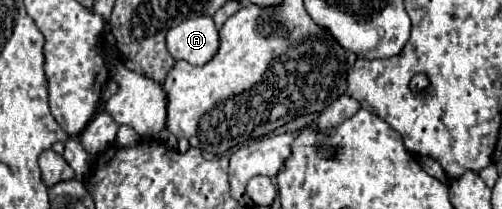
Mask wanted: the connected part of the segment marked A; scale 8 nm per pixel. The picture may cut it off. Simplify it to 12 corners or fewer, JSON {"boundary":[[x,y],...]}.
{"boundary":[[197,16],[167,32],[167,50],[193,66],[219,48],[211,16]]}

